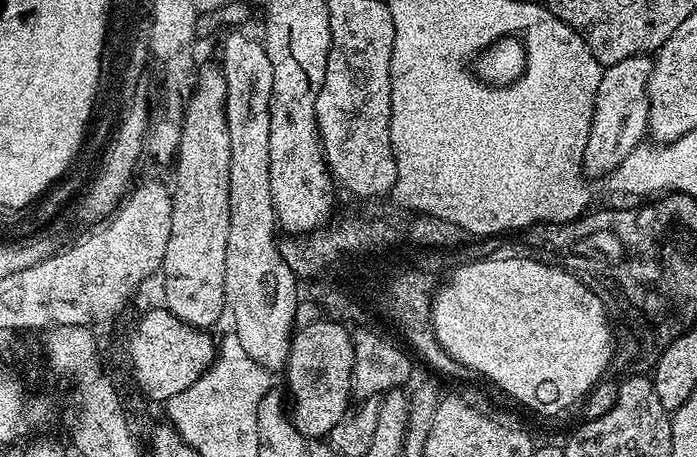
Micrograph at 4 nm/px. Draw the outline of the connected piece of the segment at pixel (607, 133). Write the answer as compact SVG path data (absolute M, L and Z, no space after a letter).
M647 55L631 56L622 62L607 65L601 71L592 125L584 151L584 170L589 177L607 177L631 157L634 149L641 147L643 140L640 139L648 132L648 79L651 73L652 60Z

